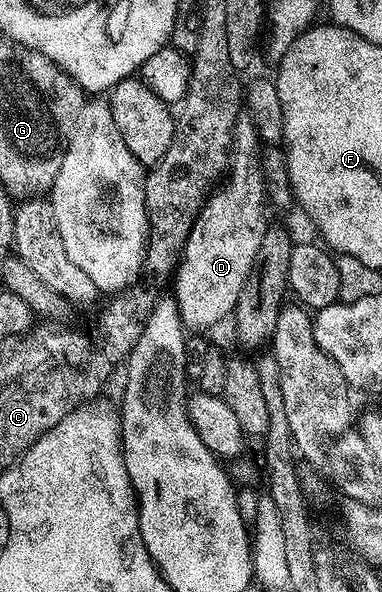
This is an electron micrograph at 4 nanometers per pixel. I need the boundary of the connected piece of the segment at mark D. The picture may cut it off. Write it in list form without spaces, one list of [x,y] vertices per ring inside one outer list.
[[[237,119],[229,171],[225,176],[227,181],[204,200],[187,241],[183,243],[183,251],[173,274],[173,295],[184,329],[211,328],[234,313],[237,298],[241,298],[241,286],[245,286],[245,278],[249,278],[249,269],[261,246],[261,238],[265,238],[265,230],[269,227],[267,183],[263,180],[263,165],[257,148],[255,152],[255,144],[255,125],[250,119]]]

